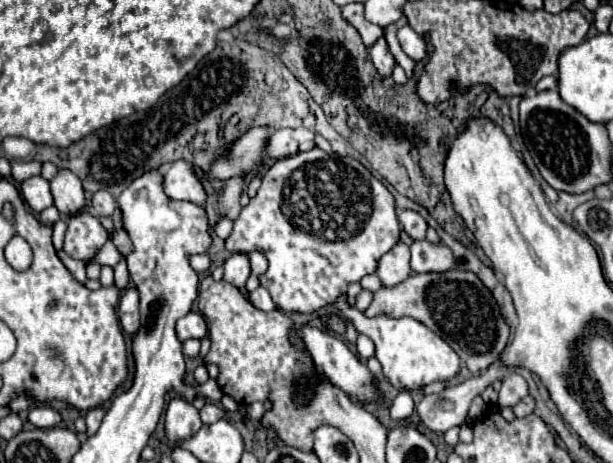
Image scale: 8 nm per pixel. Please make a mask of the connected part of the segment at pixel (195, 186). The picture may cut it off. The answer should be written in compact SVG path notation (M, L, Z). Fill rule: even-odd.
M176 160L162 170L164 194L172 200L188 200L202 204L206 200L206 190L196 178L192 164L186 160Z

